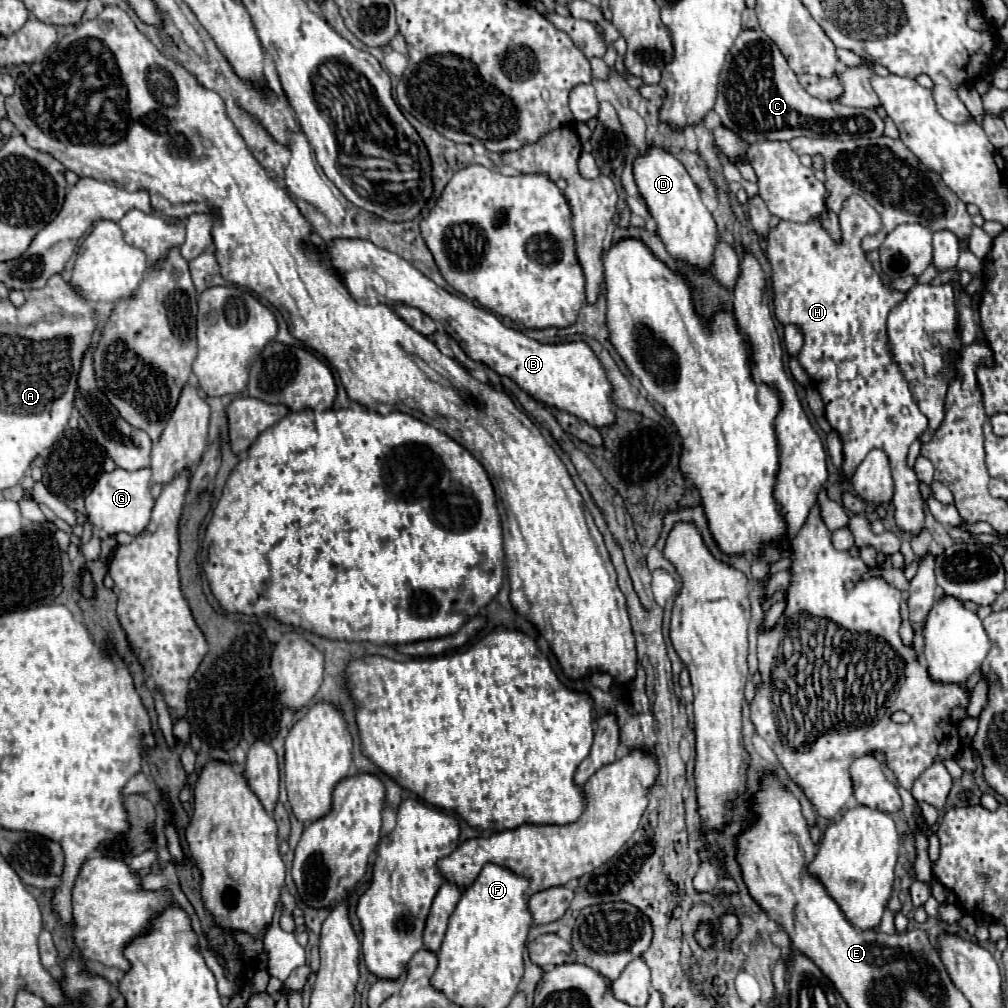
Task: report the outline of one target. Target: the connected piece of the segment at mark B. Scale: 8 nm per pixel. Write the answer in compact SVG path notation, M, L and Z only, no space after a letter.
M333 240L323 248L333 262L333 268L345 280L351 296L359 304L389 304L413 306L441 324L451 338L455 338L463 352L477 362L487 364L501 376L509 376L523 392L537 402L565 410L593 426L611 426L615 422L611 384L595 352L585 342L569 344L541 344L519 330L503 326L497 316L477 308L473 302L449 294L433 280L423 276L413 264L401 256L375 246L369 240Z

